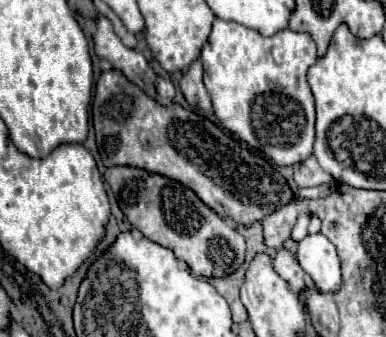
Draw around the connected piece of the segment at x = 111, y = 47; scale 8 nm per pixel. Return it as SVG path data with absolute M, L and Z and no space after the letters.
M97 17L95 53L107 59L113 69L121 71L131 83L139 85L151 99L157 99L157 75L137 49L125 47L113 31L113 25L105 17Z

